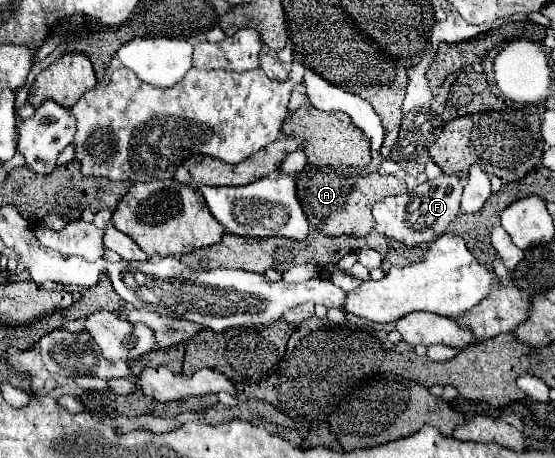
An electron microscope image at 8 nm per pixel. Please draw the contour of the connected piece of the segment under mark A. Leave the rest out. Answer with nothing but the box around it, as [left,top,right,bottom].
[299,166,377,236]

